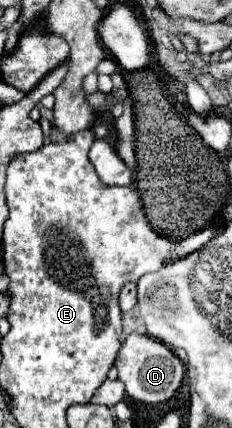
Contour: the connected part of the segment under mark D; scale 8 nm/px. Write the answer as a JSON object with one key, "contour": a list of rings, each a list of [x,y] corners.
{"contour":[[[139,333],[127,335],[115,359],[115,367],[119,371],[119,379],[125,383],[127,395],[135,401],[149,403],[149,405],[169,401],[173,393],[179,389],[181,379],[185,375],[185,367],[181,359],[177,359],[177,355],[173,355],[163,343]]]}

